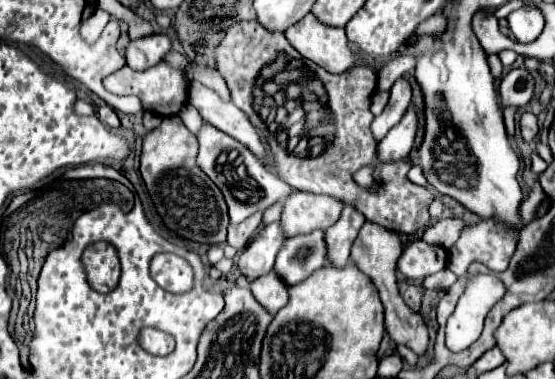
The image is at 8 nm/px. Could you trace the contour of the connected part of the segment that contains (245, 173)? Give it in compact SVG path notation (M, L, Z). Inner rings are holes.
M204 123L204 127L198 133L198 167L218 185L222 191L226 203L228 203L228 213L230 213L230 223L242 223L256 211L264 211L270 205L274 205L280 199L286 199L292 193L292 187L288 187L284 181L280 181L256 155L248 151L240 141L232 139L230 135L224 135L216 127L210 127Z

